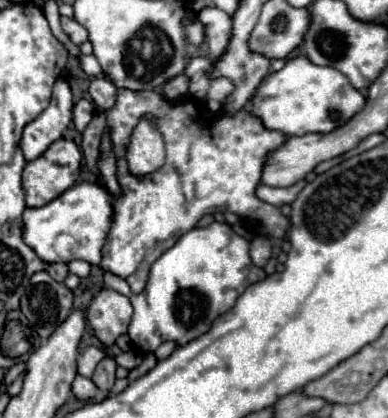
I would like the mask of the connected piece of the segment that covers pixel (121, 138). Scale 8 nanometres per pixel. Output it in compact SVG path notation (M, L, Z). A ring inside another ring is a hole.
M118 89L116 105L106 113L100 111L84 129L82 153L92 171L98 173L98 143L102 131L110 125L114 151L118 157L118 183L122 185L122 197L114 199L114 223L102 247L102 269L112 271L114 275L128 277L132 275L144 255L158 243L170 237L182 235L196 227L196 223L214 211L230 211L242 219L254 221L254 229L260 235L284 237L284 223L288 217L270 203L264 203L256 197L256 187L262 179L262 167L266 165L266 155L286 141L286 135L280 131L268 131L252 115L250 103L236 117L218 117L210 111L200 111L184 103L168 103L156 91L130 91ZM142 115L154 115L158 119L158 129L164 135L166 143L166 163L162 169L136 177L126 167L126 145L132 129L136 127Z

